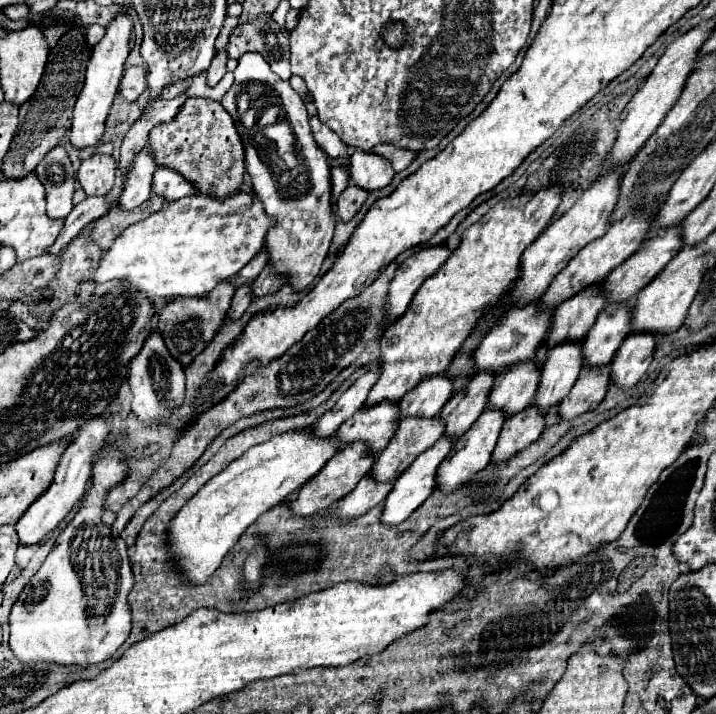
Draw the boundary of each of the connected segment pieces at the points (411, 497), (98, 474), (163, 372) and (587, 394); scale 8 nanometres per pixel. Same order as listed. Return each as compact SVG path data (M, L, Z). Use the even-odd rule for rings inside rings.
M439 439L431 449L427 449L425 453L421 453L411 465L409 469L405 469L395 481L393 481L393 489L389 491L385 505L383 505L383 513L381 513L381 525L385 527L397 527L399 523L403 523L431 493L435 487L435 471L441 463L441 459L445 459L445 455L449 455L453 443L445 443L445 439Z
M113 451L97 455L91 487L85 493L85 507L61 531L55 547L41 569L23 587L9 613L9 647L21 663L47 661L57 665L89 667L107 661L127 639L131 629L129 593L133 591L133 573L127 557L127 545L101 523L101 491L121 481L125 467L113 459ZM37 593L45 595L45 605L37 603Z
M151 331L141 351L131 359L127 381L133 393L131 409L141 421L149 423L153 419L167 419L169 413L183 403L183 391L185 391L183 367L181 363L177 363L177 359L171 357L159 331Z
M607 367L605 371L597 371L597 375L593 375L593 371L581 371L569 395L559 403L559 419L571 421L591 409L597 409L609 387L609 379L605 379L605 375L609 375Z

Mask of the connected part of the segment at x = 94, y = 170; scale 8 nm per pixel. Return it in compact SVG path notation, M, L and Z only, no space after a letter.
M93 155L77 171L77 181L87 195L107 195L115 181L115 159L111 155Z

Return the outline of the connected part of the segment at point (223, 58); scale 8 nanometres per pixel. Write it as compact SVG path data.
M221 51L221 53L217 53L213 57L213 63L207 69L207 81L209 81L209 85L219 83L219 79L225 75L225 63L227 63L227 59L229 59L227 51Z

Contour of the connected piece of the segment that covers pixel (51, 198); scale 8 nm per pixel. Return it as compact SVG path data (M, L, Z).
M57 145L53 151L49 151L37 165L35 173L45 187L47 217L65 219L73 209L71 199L75 193L75 171L63 147Z

